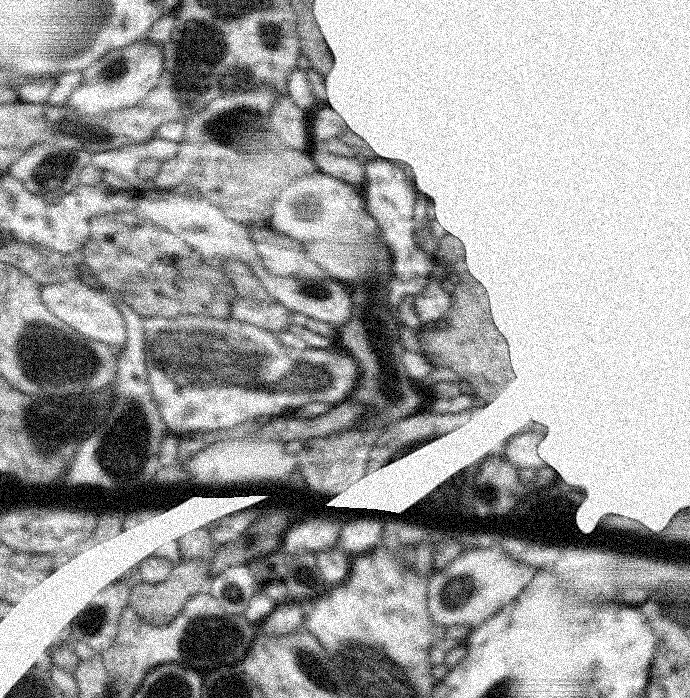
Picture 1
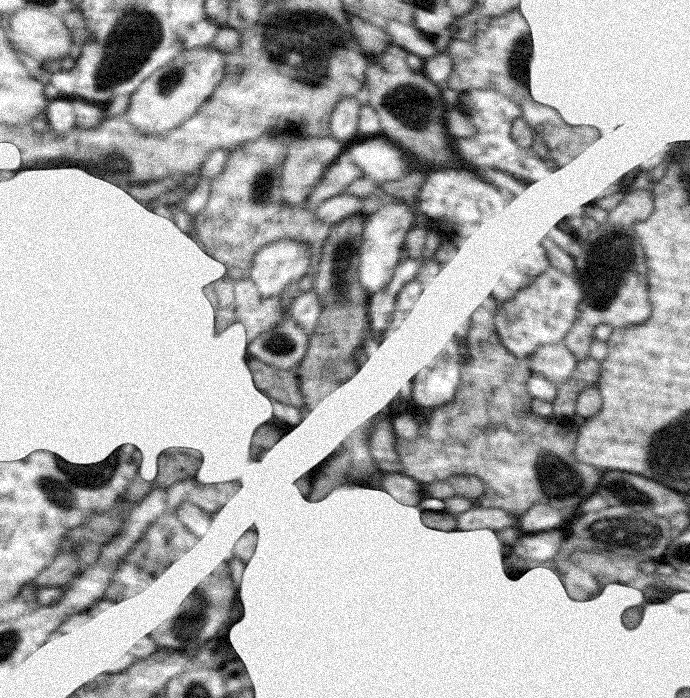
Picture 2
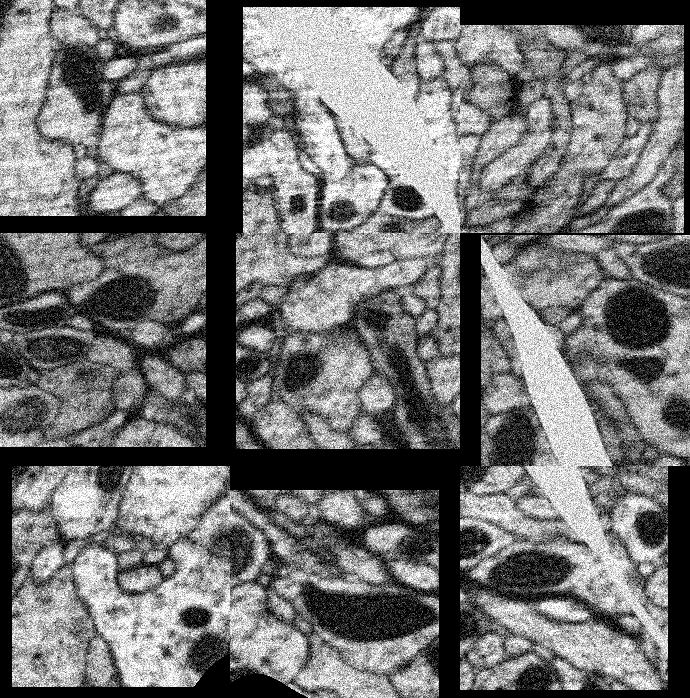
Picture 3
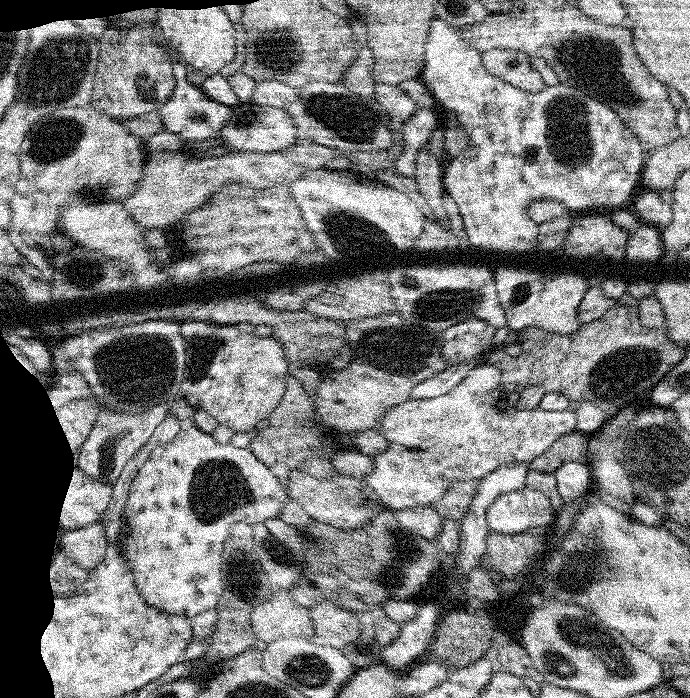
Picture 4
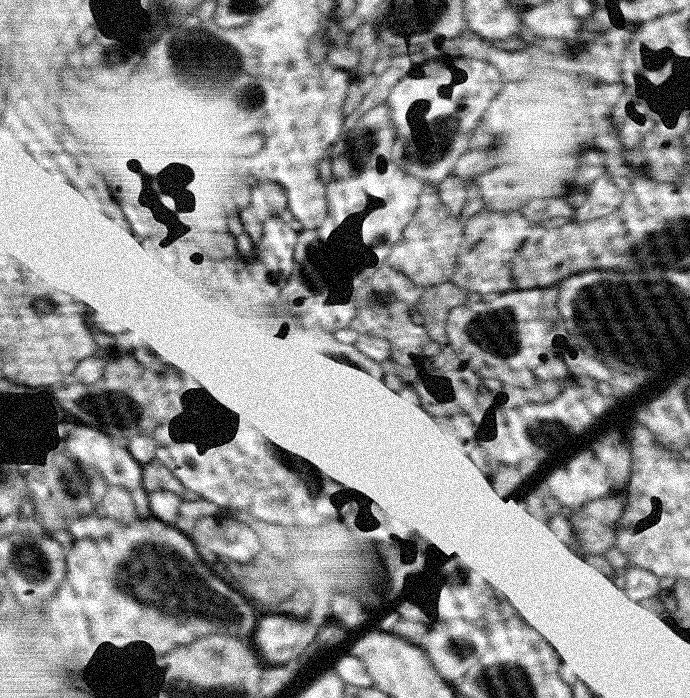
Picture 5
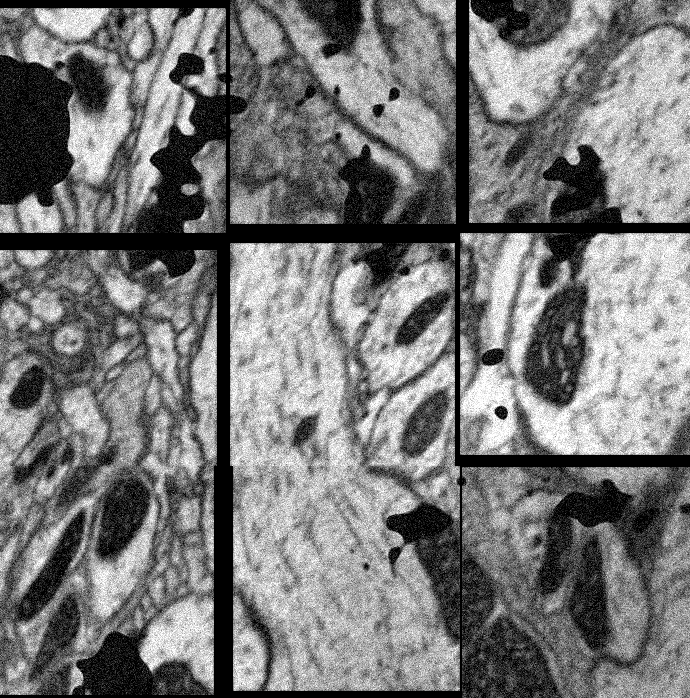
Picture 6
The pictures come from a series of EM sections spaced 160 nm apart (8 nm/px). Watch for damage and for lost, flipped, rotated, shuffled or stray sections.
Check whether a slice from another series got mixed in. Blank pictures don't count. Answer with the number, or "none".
6

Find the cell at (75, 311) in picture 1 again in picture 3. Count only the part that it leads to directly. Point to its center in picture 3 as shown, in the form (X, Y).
(634, 227)

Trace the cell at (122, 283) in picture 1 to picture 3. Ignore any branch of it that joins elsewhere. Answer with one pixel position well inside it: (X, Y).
(598, 116)

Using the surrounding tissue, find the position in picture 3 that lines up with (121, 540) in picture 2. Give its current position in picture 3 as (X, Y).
(600, 403)

